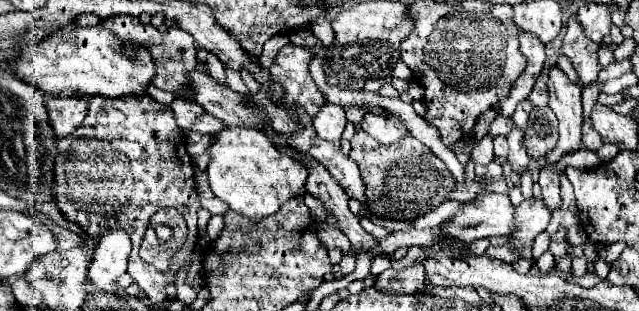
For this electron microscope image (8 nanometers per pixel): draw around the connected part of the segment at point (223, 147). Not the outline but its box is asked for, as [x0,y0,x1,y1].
[207,128,307,222]

